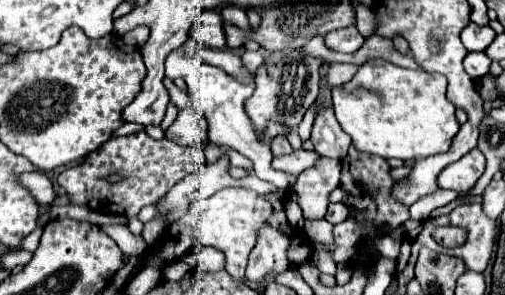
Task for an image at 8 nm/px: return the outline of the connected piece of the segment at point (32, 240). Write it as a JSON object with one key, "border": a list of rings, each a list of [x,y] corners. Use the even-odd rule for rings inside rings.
{"border":[[[34,229],[28,237],[22,239],[22,245],[20,249],[26,249],[26,251],[36,251],[38,243],[40,243],[40,235],[42,235],[42,229]]]}

